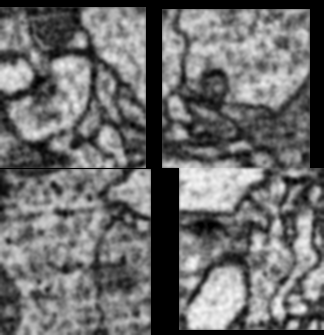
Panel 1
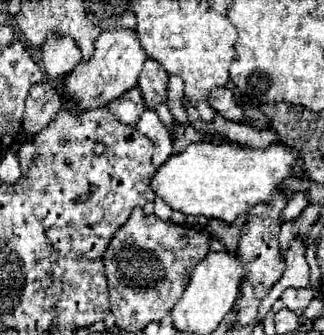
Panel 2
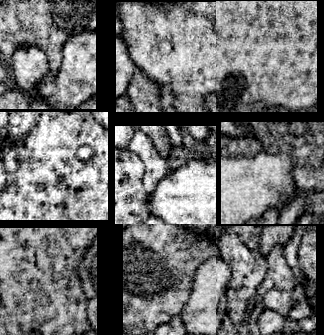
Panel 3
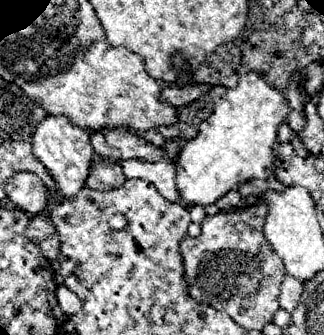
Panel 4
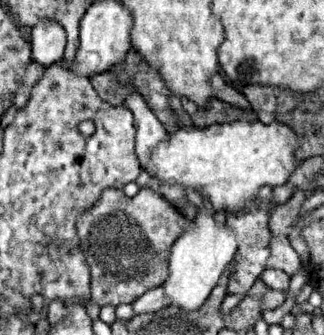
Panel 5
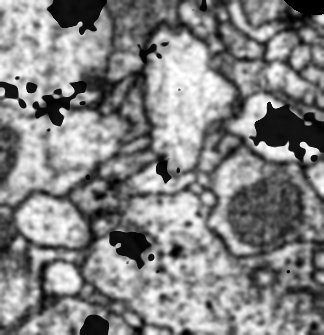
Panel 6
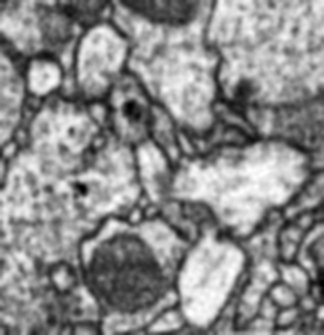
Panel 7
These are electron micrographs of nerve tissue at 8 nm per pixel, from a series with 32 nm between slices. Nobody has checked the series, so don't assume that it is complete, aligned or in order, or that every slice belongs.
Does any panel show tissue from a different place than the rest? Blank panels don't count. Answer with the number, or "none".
none

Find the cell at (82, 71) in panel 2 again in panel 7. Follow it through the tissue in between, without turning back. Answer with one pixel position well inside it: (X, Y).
(101, 57)

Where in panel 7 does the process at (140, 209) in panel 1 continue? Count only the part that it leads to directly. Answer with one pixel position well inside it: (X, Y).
(240, 185)

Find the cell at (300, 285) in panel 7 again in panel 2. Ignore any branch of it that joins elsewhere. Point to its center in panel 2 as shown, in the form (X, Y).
(297, 275)

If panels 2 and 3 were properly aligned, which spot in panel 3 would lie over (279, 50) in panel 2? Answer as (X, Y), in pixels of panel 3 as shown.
(253, 51)

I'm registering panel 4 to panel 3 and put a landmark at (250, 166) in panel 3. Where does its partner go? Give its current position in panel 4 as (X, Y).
(230, 109)

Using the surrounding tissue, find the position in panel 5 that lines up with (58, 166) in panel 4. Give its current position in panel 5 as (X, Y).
(87, 46)

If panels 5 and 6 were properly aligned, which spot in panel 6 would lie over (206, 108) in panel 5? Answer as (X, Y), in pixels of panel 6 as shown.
(129, 122)

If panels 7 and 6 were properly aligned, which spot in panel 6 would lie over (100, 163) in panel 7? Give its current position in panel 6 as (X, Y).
(153, 229)

